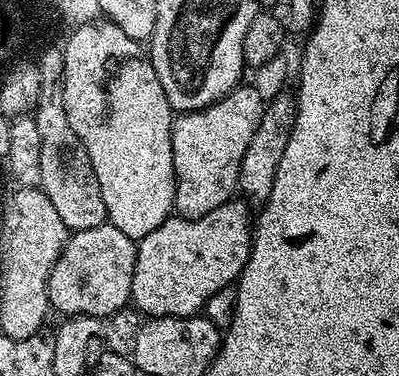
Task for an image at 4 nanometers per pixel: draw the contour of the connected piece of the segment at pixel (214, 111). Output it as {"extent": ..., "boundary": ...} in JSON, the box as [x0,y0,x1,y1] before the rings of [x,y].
{"extent":[171,83,264,216],"boundary":[[[243,83],[217,103],[192,113],[178,114],[172,120],[171,146],[173,147],[173,167],[175,168],[174,212],[178,216],[209,215],[209,211],[221,207],[236,196],[241,159],[245,155],[245,147],[249,147],[249,139],[253,139],[253,131],[257,131],[257,123],[261,123],[264,108],[264,99],[261,95],[257,95],[254,84]]]}

